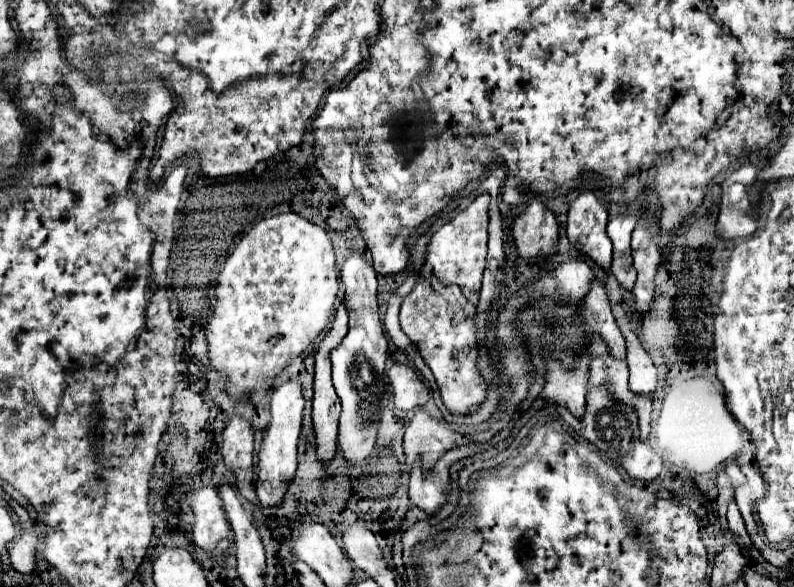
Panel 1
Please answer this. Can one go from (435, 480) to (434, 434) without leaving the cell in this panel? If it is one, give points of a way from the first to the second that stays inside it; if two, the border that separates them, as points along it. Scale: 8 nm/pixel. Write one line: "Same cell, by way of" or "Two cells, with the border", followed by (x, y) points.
Two cells, with the border (409, 472), (412, 472), (417, 464), (421, 464), (425, 472), (430, 472), (431, 468), (442, 458), (444, 453), (468, 444)

